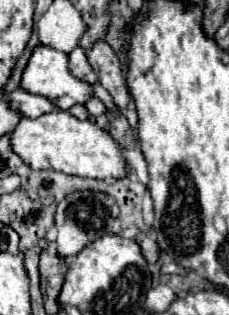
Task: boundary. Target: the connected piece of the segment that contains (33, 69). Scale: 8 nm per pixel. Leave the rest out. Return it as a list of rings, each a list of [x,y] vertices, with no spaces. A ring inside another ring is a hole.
[[[37,45],[33,49],[33,55],[31,55],[31,59],[27,63],[27,69],[23,73],[23,79],[21,79],[21,87],[25,91],[29,91],[29,93],[47,97],[61,111],[67,111],[73,105],[83,105],[89,97],[93,97],[93,87],[89,83],[81,83],[79,79],[75,79],[71,75],[71,71],[69,71],[69,55],[61,53],[57,49],[45,47],[45,45]]]

